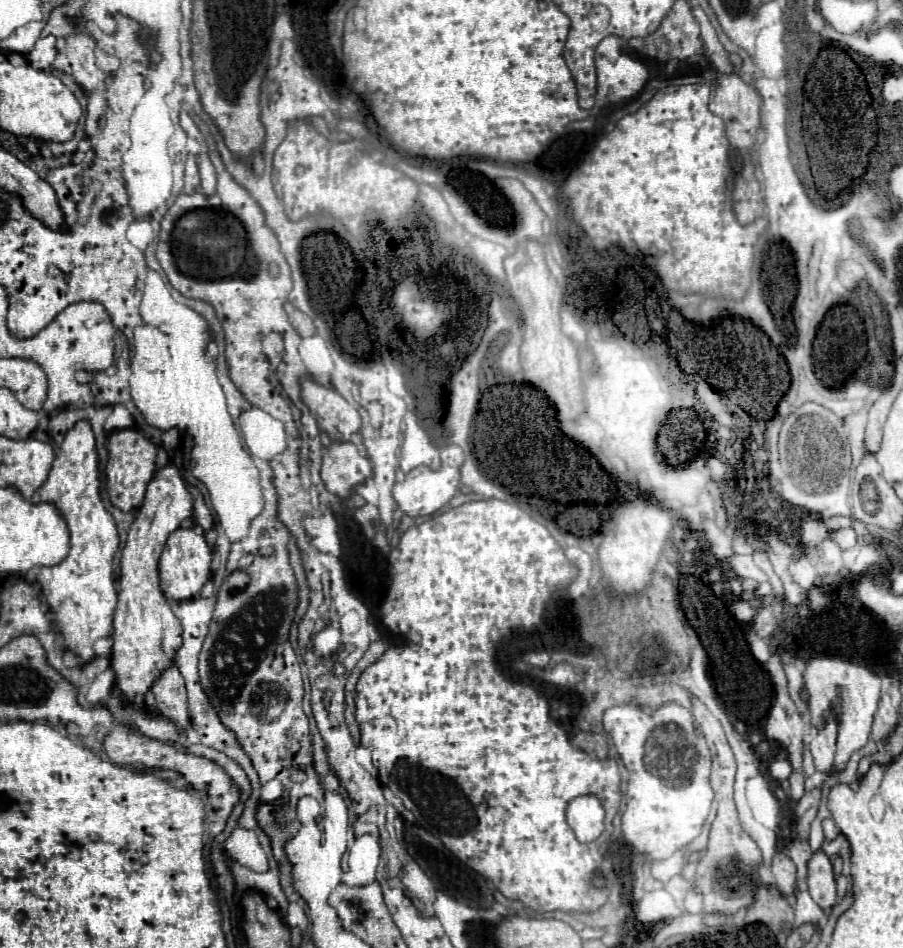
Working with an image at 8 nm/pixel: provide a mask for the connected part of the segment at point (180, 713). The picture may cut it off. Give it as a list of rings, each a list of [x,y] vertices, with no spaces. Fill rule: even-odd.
[[[174,662],[168,666],[168,670],[164,670],[156,678],[156,682],[152,684],[152,692],[156,696],[160,714],[170,718],[178,728],[186,730],[190,722],[186,708],[186,688],[184,688],[184,678]]]

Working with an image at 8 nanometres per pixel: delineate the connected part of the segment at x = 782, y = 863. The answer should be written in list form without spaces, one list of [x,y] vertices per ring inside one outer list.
[[[778,852],[772,860],[772,872],[776,878],[776,890],[782,896],[790,898],[796,892],[796,866],[794,866],[794,862],[786,854]]]

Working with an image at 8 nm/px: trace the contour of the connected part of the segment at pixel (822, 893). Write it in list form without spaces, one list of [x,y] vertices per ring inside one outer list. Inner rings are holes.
[[[816,852],[808,864],[808,890],[824,912],[830,912],[830,908],[838,902],[832,864],[824,852]]]

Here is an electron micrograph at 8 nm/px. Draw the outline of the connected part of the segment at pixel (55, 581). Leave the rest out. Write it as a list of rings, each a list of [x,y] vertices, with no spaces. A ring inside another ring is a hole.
[[[80,420],[74,428],[66,432],[64,442],[56,448],[56,458],[52,464],[52,470],[48,474],[48,480],[34,492],[32,502],[52,502],[66,518],[70,528],[70,552],[68,556],[56,564],[56,566],[44,566],[40,568],[38,582],[42,588],[42,594],[46,596],[46,602],[50,604],[50,610],[54,614],[54,620],[58,624],[60,634],[64,636],[64,644],[70,652],[78,654],[82,658],[80,664],[94,658],[94,642],[98,638],[106,638],[112,632],[112,614],[116,608],[116,588],[113,573],[114,552],[118,550],[118,532],[112,516],[106,512],[102,498],[100,498],[100,472],[98,472],[98,452],[96,452],[96,440],[92,426],[86,420]]]

